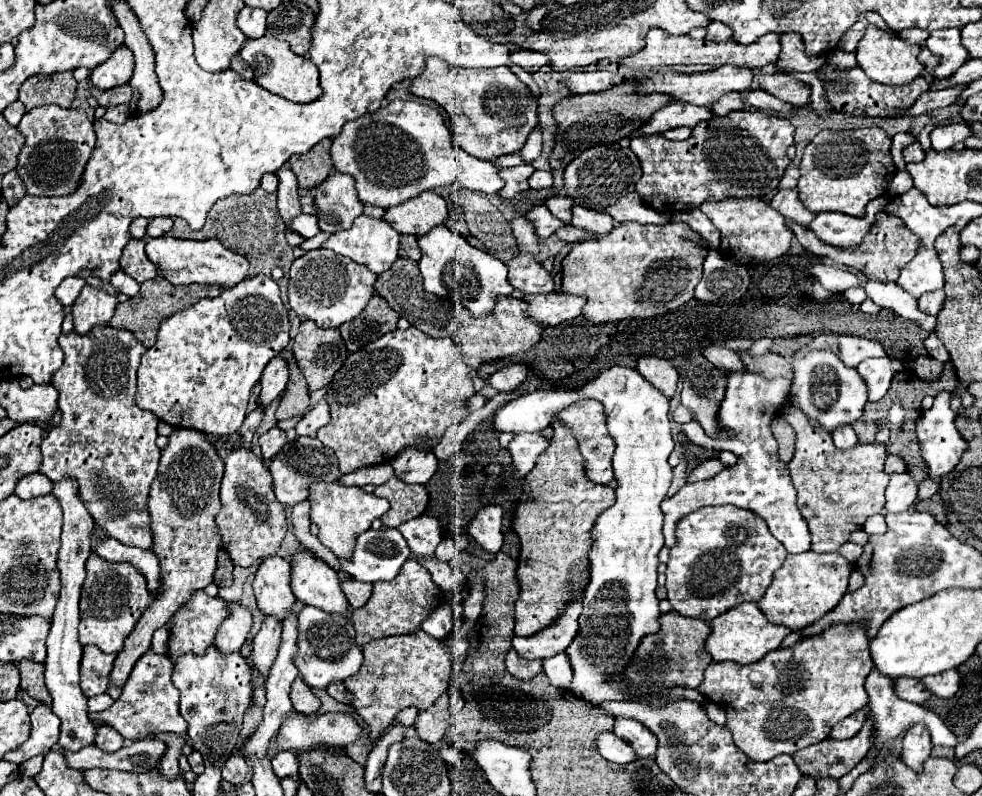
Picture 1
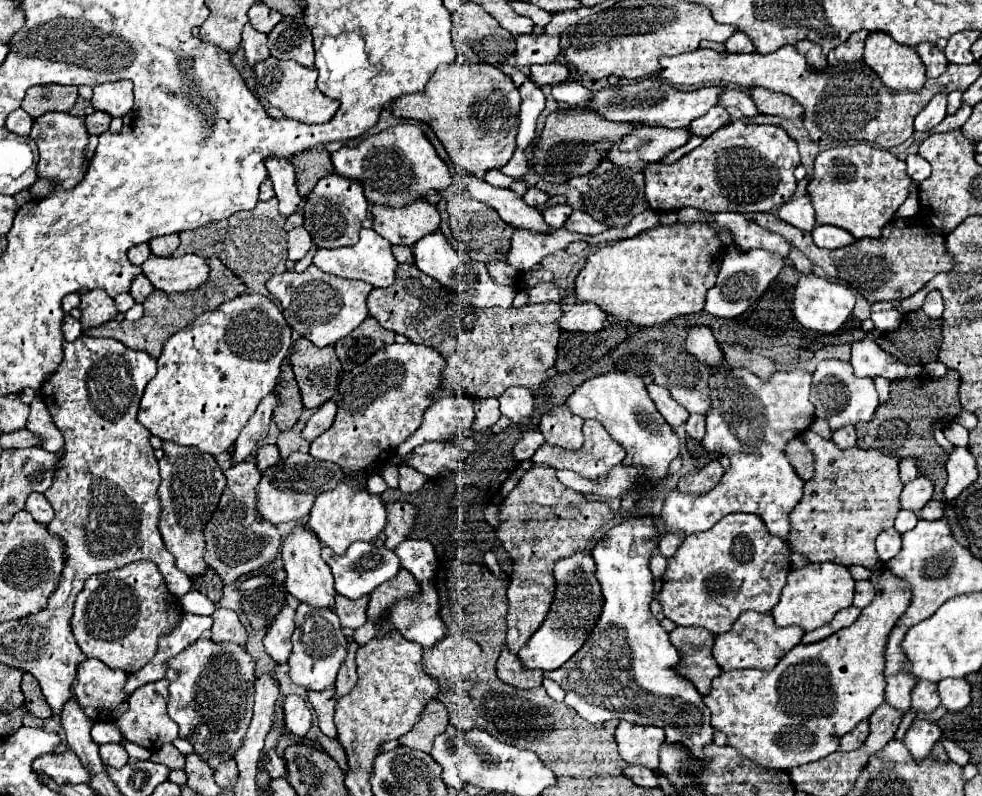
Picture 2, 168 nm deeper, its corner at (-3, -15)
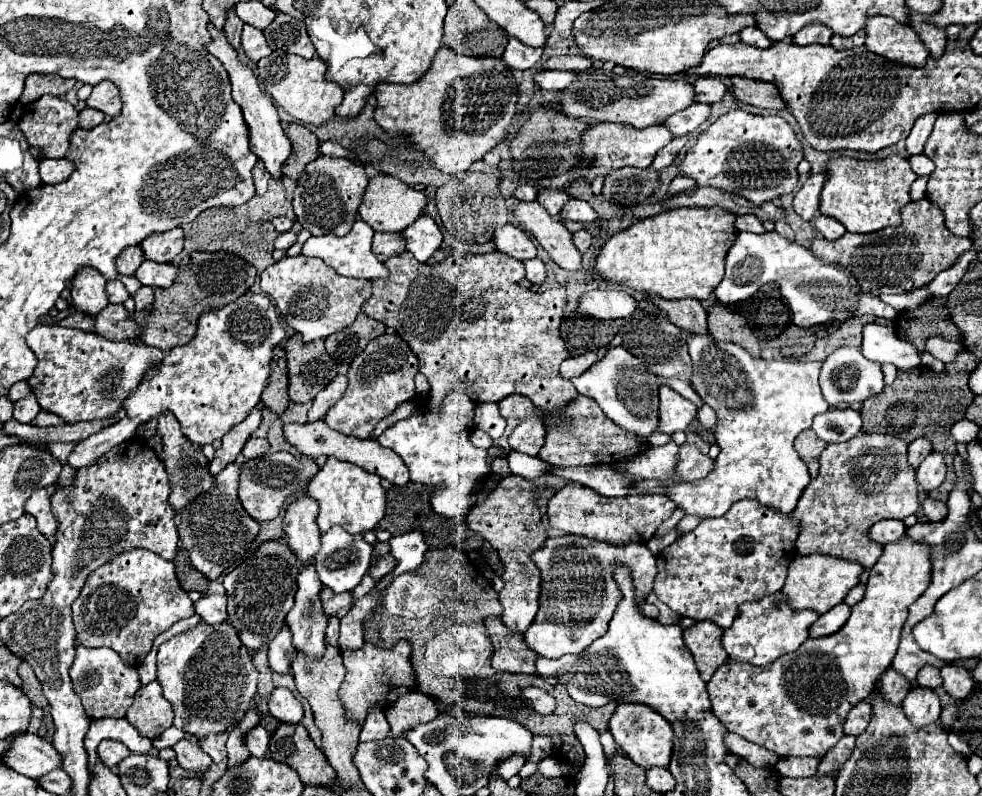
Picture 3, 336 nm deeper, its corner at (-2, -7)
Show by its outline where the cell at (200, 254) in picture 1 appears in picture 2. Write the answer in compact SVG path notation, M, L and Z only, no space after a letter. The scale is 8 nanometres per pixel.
M184 254L180 258L156 258L150 256L142 264L142 274L156 290L188 292L198 288L208 278L208 264L200 256Z

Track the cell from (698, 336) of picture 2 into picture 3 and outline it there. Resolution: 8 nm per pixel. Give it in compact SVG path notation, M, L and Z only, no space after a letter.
M649 296L649 300L653 304L657 304L659 308L663 308L671 320L671 324L679 326L681 330L689 332L689 334L697 334L703 336L709 332L707 328L707 312L703 310L699 300L687 298L687 300L661 300L657 296Z

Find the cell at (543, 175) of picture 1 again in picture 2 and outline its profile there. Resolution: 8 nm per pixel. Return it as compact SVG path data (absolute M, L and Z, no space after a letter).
M528 188L528 192L524 194L524 202L526 202L528 206L534 206L534 208L544 206L546 200L548 200L548 194L542 192L542 190L538 190L538 188Z

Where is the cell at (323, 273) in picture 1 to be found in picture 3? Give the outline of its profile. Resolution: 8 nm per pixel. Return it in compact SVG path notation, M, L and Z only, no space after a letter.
M303 254L295 258L283 258L259 274L261 290L275 300L277 310L285 324L295 328L305 342L327 338L333 332L347 328L361 312L363 302L371 296L371 282L347 278L325 266L319 258L307 258Z

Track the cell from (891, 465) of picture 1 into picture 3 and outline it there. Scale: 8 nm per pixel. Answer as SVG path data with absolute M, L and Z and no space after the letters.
M917 438L915 442L911 442L911 444L909 444L909 452L907 452L907 462L909 462L909 466L917 468L929 452L931 452L931 444L929 444L927 440Z

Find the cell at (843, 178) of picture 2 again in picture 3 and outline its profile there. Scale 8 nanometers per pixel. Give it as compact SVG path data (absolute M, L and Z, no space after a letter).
M893 154L883 160L857 160L857 158L831 158L827 162L827 180L821 192L819 212L839 220L849 232L877 232L901 222L901 208L911 202L909 188L917 174L911 170L909 160Z

